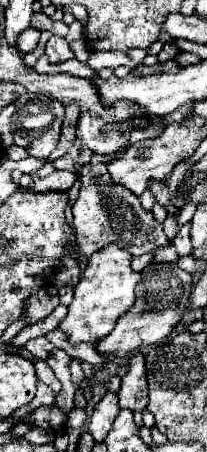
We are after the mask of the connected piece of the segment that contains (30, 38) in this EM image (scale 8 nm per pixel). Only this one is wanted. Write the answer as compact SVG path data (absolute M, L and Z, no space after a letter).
M29 27L21 34L21 38L17 38L17 50L21 54L27 54L27 52L35 50L37 42L39 42L39 36L41 36L41 32L37 32L37 29Z

